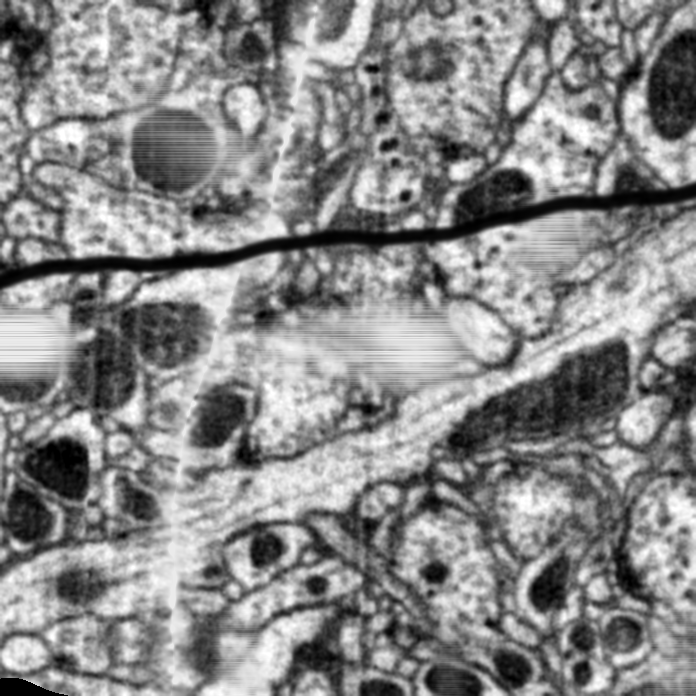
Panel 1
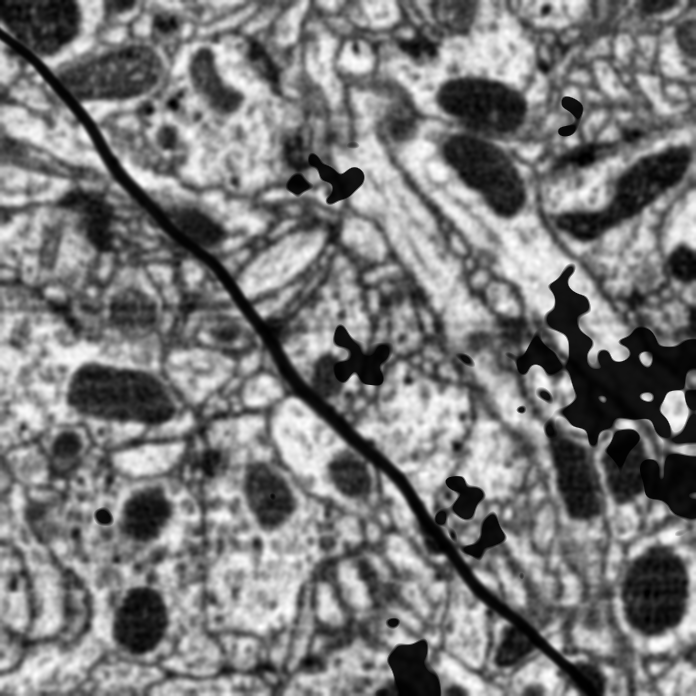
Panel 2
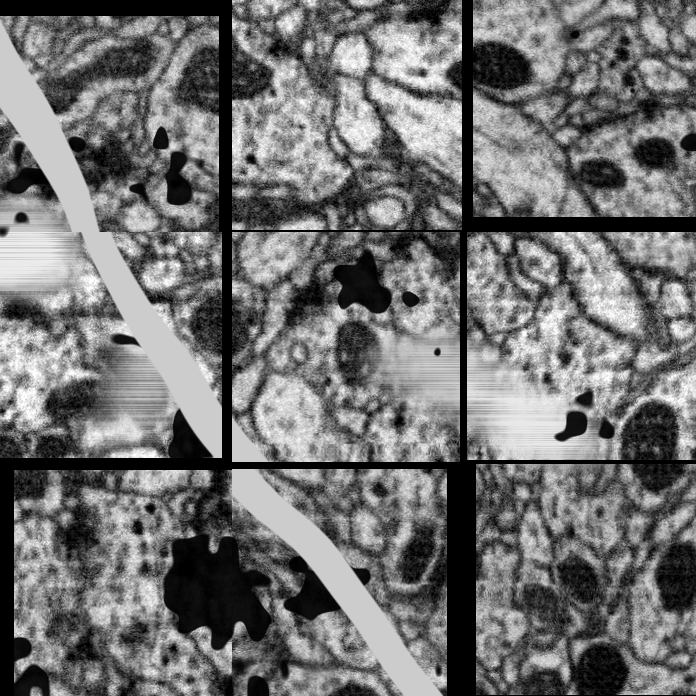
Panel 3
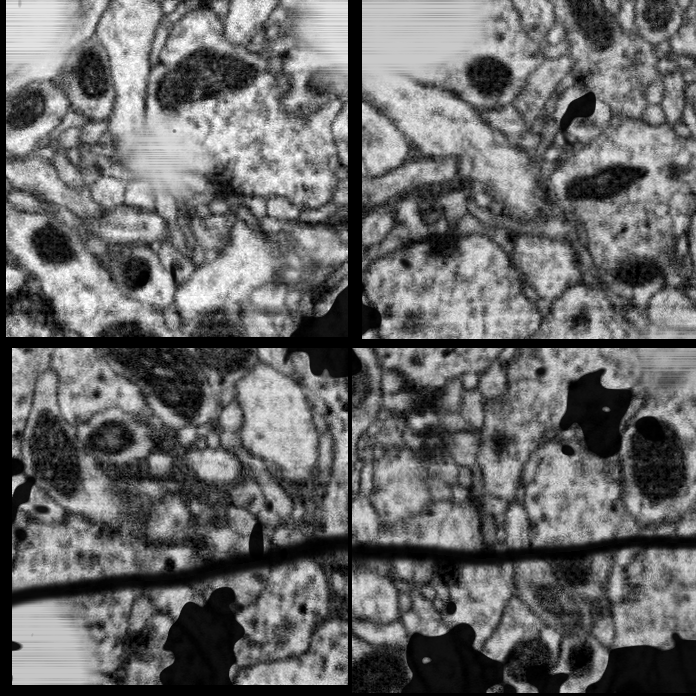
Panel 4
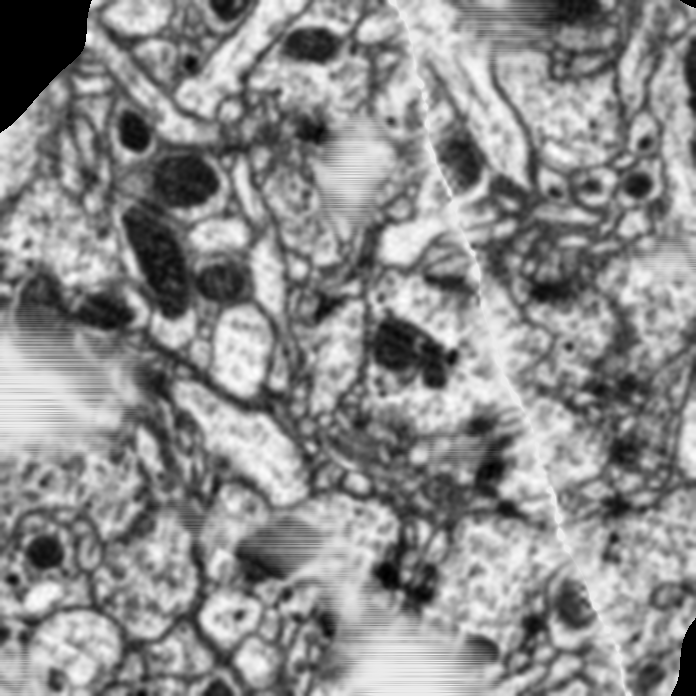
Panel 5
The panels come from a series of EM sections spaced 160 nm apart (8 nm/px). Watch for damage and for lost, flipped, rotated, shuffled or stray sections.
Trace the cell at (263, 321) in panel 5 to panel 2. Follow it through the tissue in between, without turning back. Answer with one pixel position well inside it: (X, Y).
(330, 457)

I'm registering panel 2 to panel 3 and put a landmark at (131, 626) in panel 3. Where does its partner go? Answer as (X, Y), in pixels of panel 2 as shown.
(139, 605)

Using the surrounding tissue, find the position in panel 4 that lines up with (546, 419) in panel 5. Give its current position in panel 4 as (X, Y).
(579, 325)

